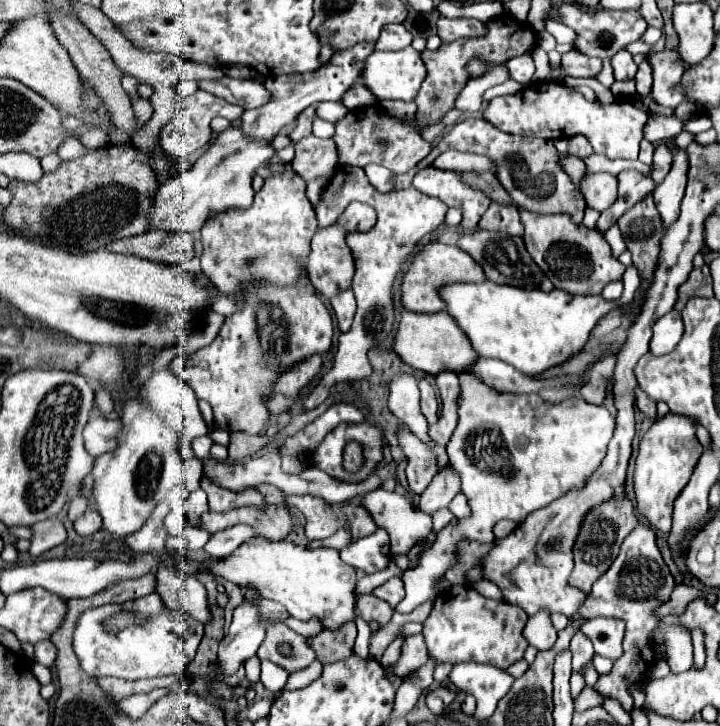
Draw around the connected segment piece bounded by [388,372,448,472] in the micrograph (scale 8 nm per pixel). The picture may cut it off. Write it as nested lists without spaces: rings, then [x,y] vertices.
[[[400,372],[392,378],[390,394],[388,394],[388,408],[400,422],[404,422],[430,448],[430,452],[436,456],[436,464],[440,472],[448,464],[448,456],[446,456],[446,450],[428,436],[428,420],[420,412],[420,390],[418,390],[418,382],[414,374]]]

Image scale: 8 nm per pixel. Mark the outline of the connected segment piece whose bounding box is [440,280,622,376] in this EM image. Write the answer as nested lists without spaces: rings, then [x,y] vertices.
[[[490,280],[484,284],[448,284],[440,294],[448,306],[446,312],[456,316],[482,358],[504,360],[530,376],[560,366],[582,352],[596,322],[622,306],[620,300],[604,300],[602,296],[574,296],[556,288],[550,292],[539,288],[520,290]]]

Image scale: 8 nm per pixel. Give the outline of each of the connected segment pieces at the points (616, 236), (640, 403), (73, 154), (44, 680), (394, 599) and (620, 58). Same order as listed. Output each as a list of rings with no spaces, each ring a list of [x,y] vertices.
[[[618,224],[610,226],[610,228],[604,232],[604,238],[606,238],[606,242],[610,244],[610,248],[612,248],[612,256],[614,256],[614,258],[618,258],[618,256],[626,250],[626,242],[624,242],[624,236],[622,236]]]
[[[636,388],[636,406],[644,412],[644,414],[648,414],[648,416],[656,416],[656,402],[654,400],[650,400],[648,396],[646,396],[646,392],[642,392],[640,388]]]
[[[74,137],[67,138],[57,151],[59,157],[64,161],[78,158],[87,152],[88,148],[83,146],[79,140]]]
[[[32,664],[32,672],[34,672],[34,676],[36,676],[36,680],[40,682],[40,684],[50,684],[52,682],[52,674],[50,674],[50,670],[46,668],[46,666],[42,666],[42,664]]]
[[[400,576],[390,578],[384,586],[380,586],[380,588],[374,590],[374,596],[386,600],[394,608],[404,598],[404,582],[402,582],[402,578]]]
[[[620,50],[612,58],[612,68],[614,68],[614,78],[616,80],[630,80],[636,76],[636,64],[632,60],[632,54],[626,50]]]

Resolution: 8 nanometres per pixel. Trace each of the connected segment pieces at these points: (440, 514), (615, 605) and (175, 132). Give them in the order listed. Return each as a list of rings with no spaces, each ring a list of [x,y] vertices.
[[[443,508],[438,510],[438,512],[434,512],[432,518],[434,518],[434,532],[440,532],[454,516],[452,516],[452,512],[450,512],[449,508]]]
[[[640,522],[624,540],[618,558],[612,562],[610,570],[596,580],[592,586],[592,592],[588,594],[586,602],[580,606],[580,612],[574,616],[584,616],[584,618],[596,618],[596,616],[606,616],[606,618],[620,618],[626,622],[626,636],[624,636],[624,654],[614,662],[612,672],[602,674],[598,684],[594,686],[598,692],[604,696],[616,698],[626,710],[634,708],[634,700],[628,694],[630,684],[642,682],[652,668],[654,654],[650,648],[652,632],[656,628],[656,618],[652,616],[652,608],[656,604],[662,604],[668,600],[672,588],[674,588],[674,578],[670,576],[668,566],[662,560],[662,554],[656,546],[656,532],[650,528],[648,522]]]
[[[196,92],[188,98],[184,98],[184,104],[176,110],[174,118],[162,126],[160,130],[160,138],[158,138],[158,144],[160,148],[164,150],[164,154],[168,156],[174,156],[174,158],[188,158],[194,150],[198,148],[204,148],[208,146],[210,138],[212,138],[212,128],[210,128],[210,122],[212,118],[216,116],[226,116],[230,122],[238,122],[240,116],[242,116],[242,108],[236,106],[236,104],[228,104],[216,96],[212,96],[210,92]]]

